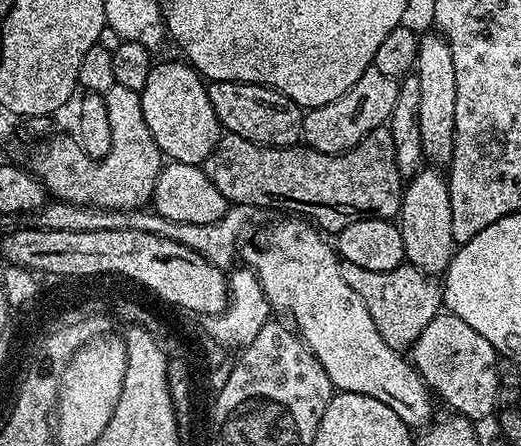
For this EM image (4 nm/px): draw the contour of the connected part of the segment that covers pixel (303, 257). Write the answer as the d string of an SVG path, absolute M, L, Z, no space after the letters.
M303 218L281 219L281 223L263 228L260 247L243 248L247 266L255 272L271 306L277 312L285 311L294 327L296 322L299 338L326 369L326 377L330 377L336 391L374 397L374 401L390 405L410 429L423 428L433 418L434 396L411 362L382 341L366 301L350 289L333 244L328 244L324 240L327 238Z

